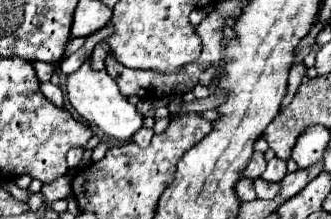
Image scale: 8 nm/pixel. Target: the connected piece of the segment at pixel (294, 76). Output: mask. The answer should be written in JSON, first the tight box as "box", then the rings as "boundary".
{"box":[283,63,307,109],"boundary":[[[299,63],[299,65],[293,65],[293,67],[291,67],[291,71],[289,71],[287,95],[285,95],[285,99],[283,99],[283,109],[285,109],[285,107],[291,103],[291,99],[295,97],[295,91],[297,91],[297,87],[299,87],[299,83],[301,83],[301,79],[303,79],[305,71],[307,71],[307,67],[305,67],[303,63]]]}

